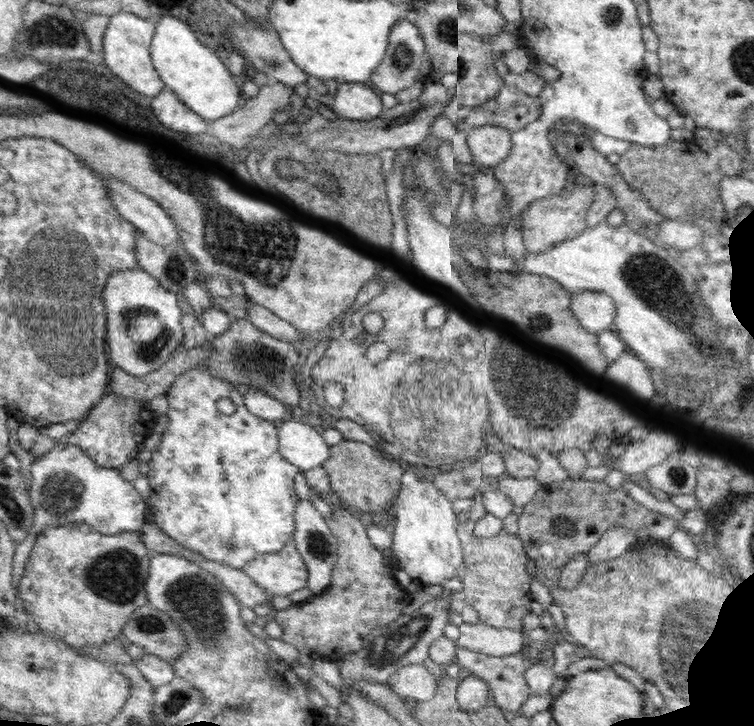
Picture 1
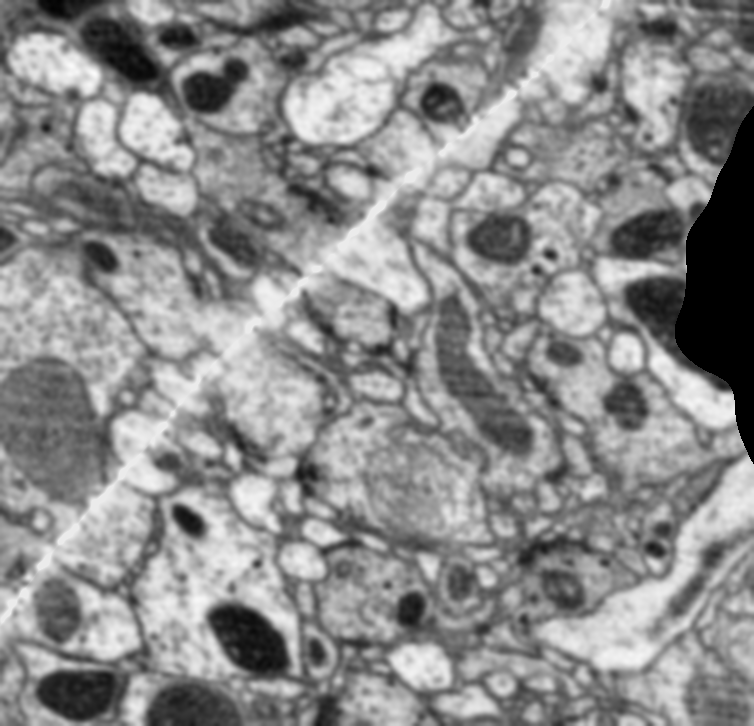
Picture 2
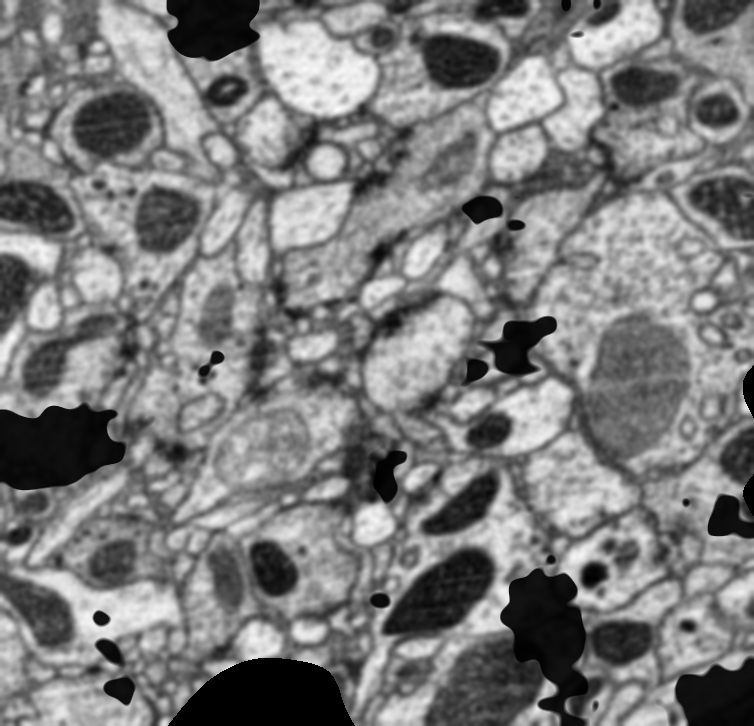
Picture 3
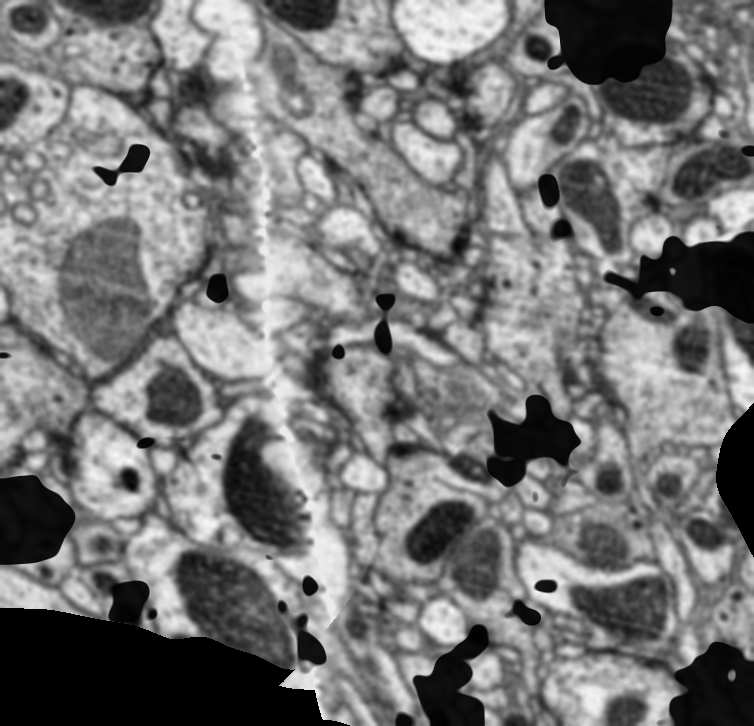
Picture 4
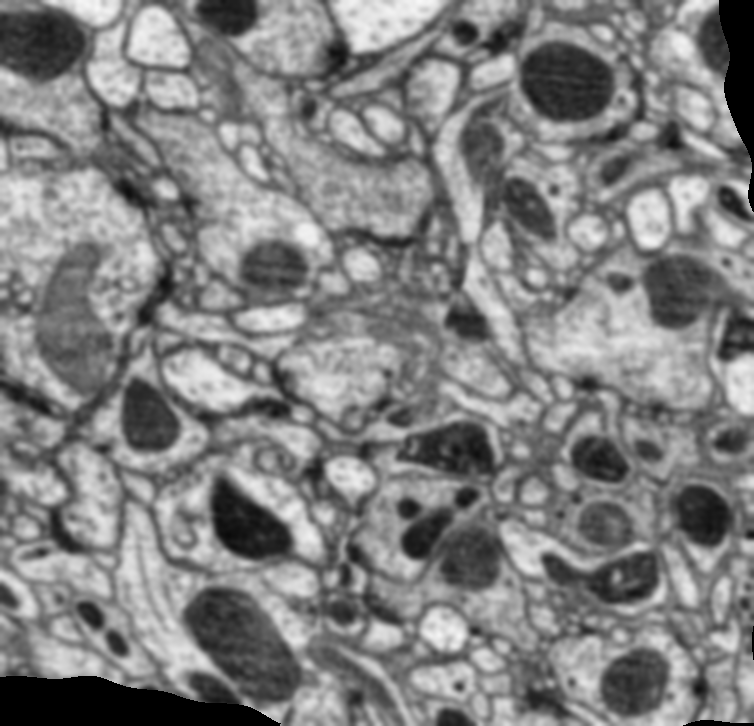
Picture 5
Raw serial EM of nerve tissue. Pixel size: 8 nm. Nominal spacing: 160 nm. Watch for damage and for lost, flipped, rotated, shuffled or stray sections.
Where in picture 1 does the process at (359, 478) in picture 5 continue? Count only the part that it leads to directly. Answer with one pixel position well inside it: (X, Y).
(302, 446)

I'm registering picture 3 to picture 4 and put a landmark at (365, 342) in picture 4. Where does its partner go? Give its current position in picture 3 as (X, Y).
(373, 401)

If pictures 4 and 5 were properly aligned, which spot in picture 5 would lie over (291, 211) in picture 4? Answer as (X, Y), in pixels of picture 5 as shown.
(242, 213)

